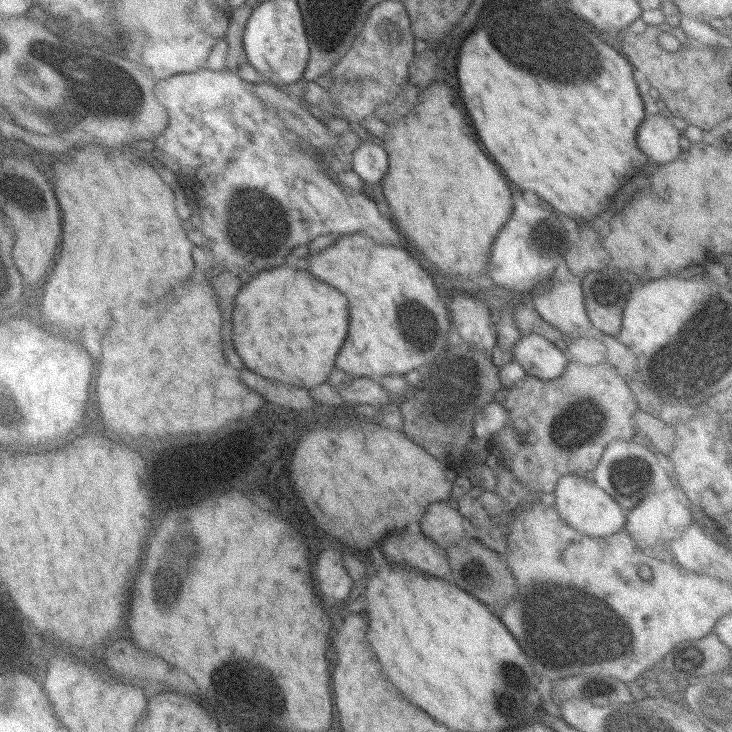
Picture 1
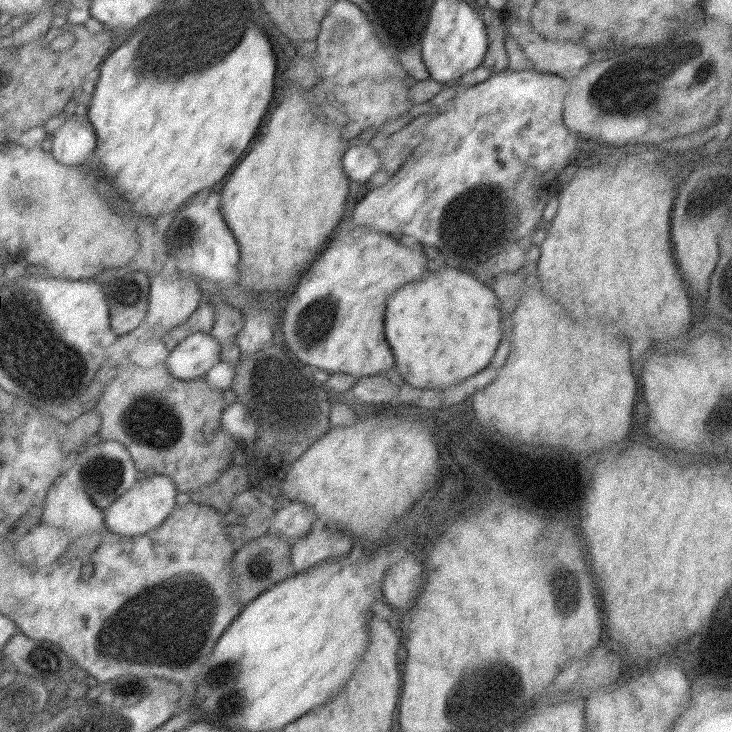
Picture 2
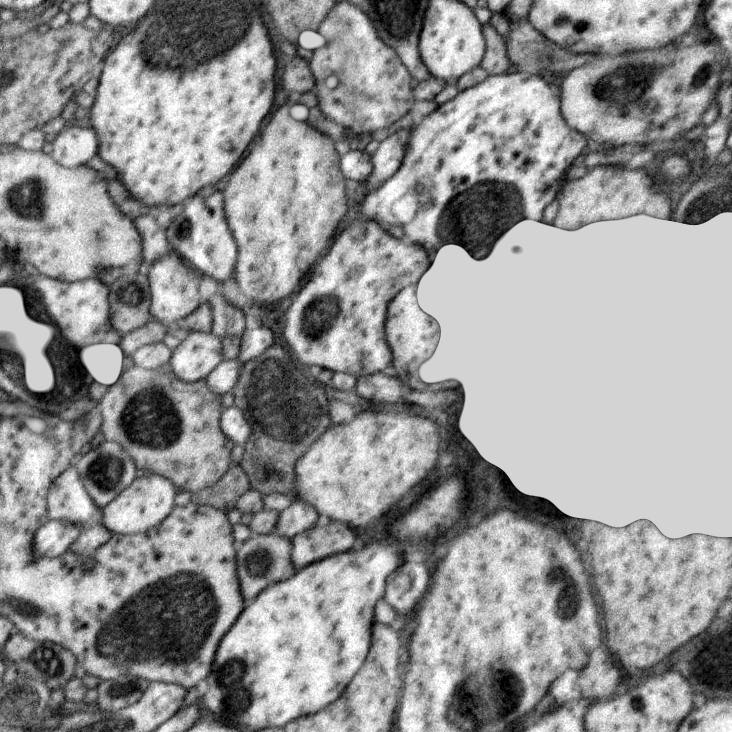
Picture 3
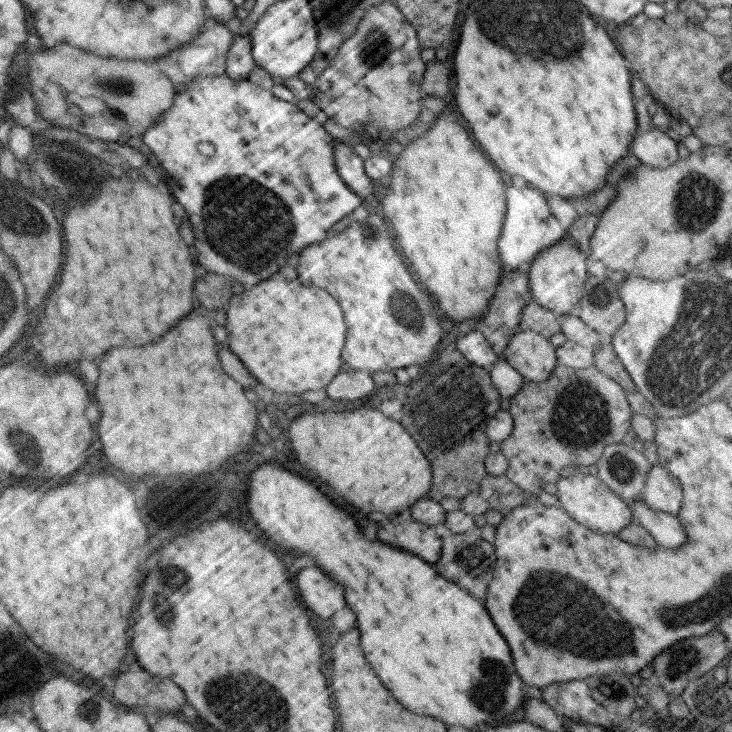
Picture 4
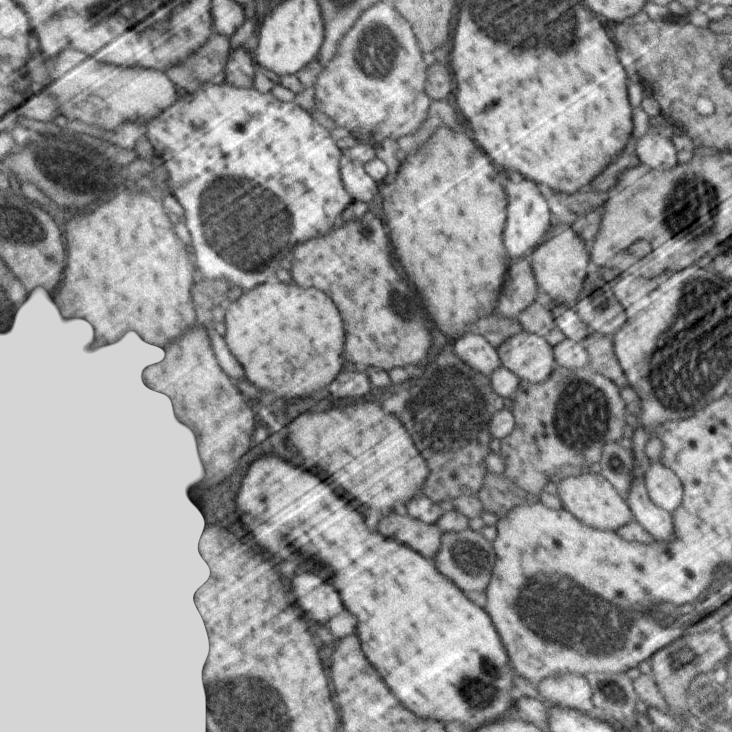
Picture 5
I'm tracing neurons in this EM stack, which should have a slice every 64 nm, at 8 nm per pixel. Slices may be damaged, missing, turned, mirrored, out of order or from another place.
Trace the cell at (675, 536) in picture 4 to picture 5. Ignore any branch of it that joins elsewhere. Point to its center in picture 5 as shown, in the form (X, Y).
(685, 336)

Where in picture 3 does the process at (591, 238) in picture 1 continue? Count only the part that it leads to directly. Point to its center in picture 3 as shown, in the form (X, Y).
(154, 243)

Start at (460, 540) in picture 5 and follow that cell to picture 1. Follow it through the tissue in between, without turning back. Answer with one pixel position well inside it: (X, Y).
(487, 575)

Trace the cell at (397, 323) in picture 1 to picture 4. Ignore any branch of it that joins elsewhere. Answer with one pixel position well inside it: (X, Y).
(392, 323)

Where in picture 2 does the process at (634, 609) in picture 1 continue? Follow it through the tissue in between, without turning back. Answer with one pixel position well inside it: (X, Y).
(157, 602)

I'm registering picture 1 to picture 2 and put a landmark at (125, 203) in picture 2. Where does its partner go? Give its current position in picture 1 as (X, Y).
(606, 203)

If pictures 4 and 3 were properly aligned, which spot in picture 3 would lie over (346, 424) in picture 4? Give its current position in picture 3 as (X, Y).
(385, 424)

